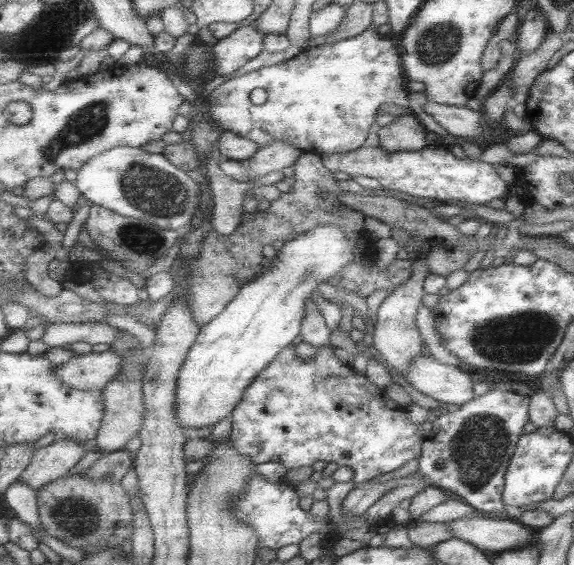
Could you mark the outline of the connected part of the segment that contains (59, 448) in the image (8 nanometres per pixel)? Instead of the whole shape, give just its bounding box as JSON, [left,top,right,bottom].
[21,439,89,491]

